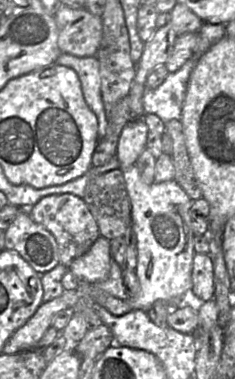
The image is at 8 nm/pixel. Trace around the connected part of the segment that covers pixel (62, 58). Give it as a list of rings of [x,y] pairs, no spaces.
[[[61,53],[55,64],[71,67],[77,73],[84,99],[98,120],[98,136],[106,134],[107,118],[102,99],[100,64],[96,56],[78,57]]]

